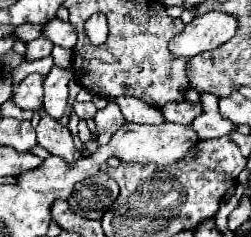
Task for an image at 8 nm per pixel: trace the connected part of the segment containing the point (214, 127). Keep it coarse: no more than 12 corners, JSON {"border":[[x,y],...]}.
{"border":[[201,92],[203,112],[189,124],[201,140],[235,130],[219,110],[219,98]]}

